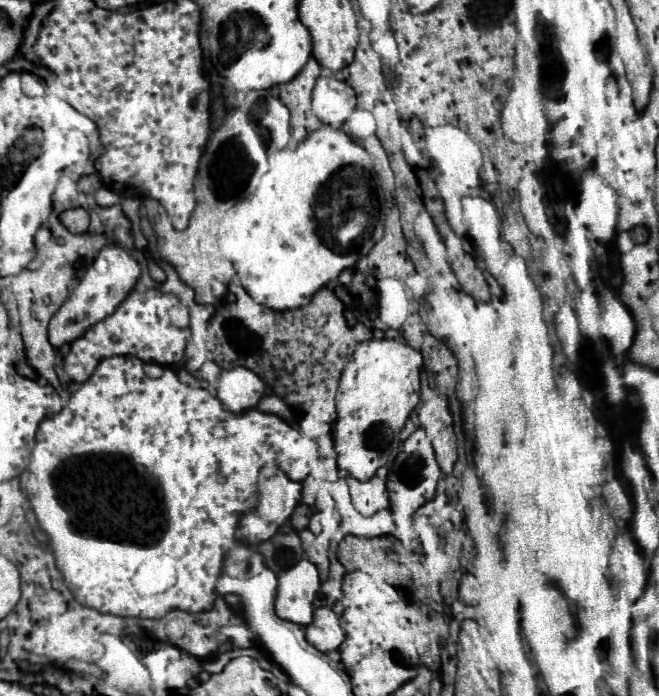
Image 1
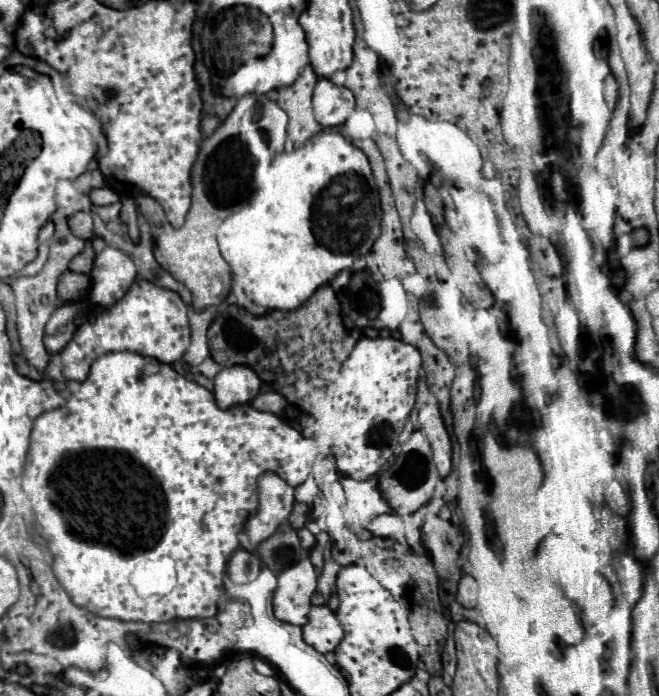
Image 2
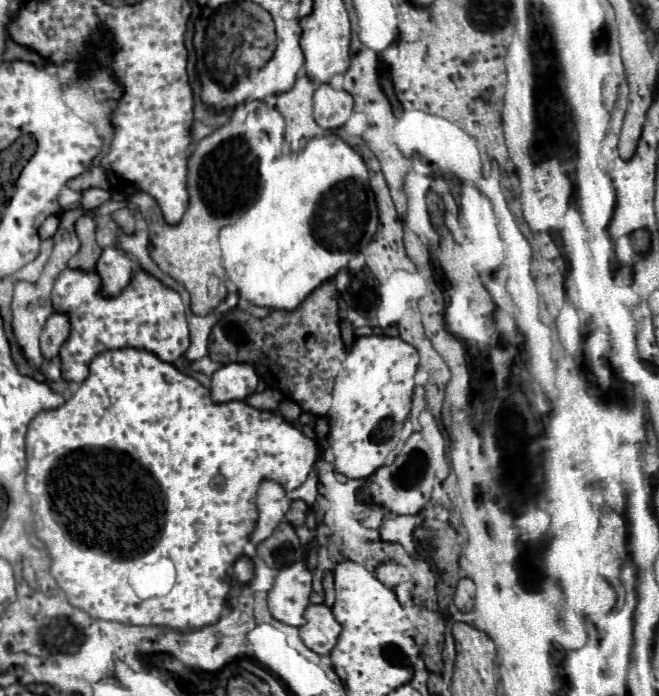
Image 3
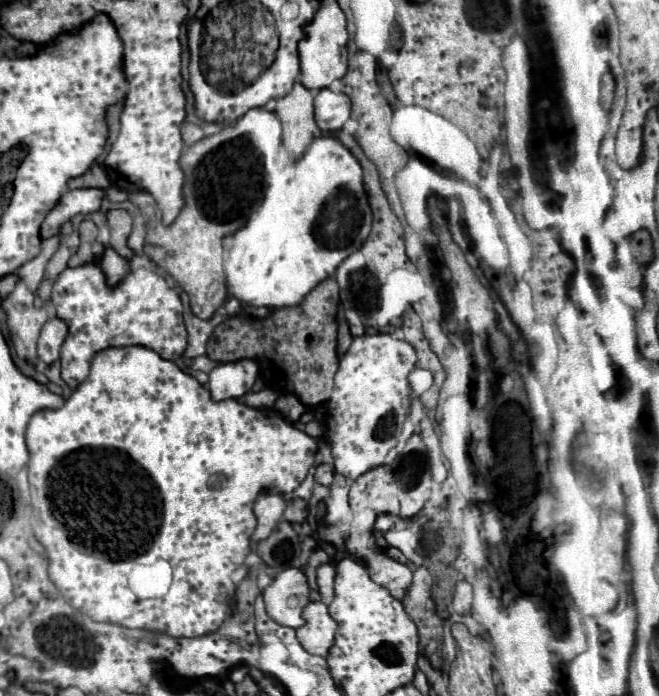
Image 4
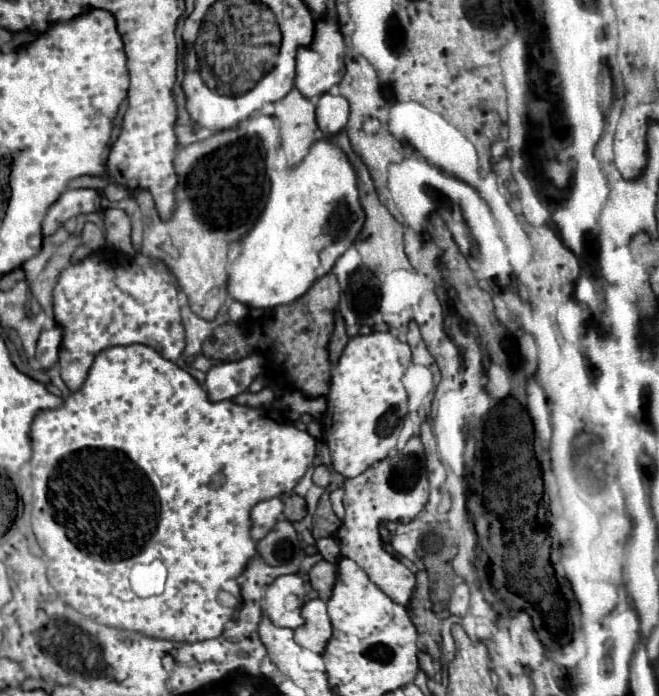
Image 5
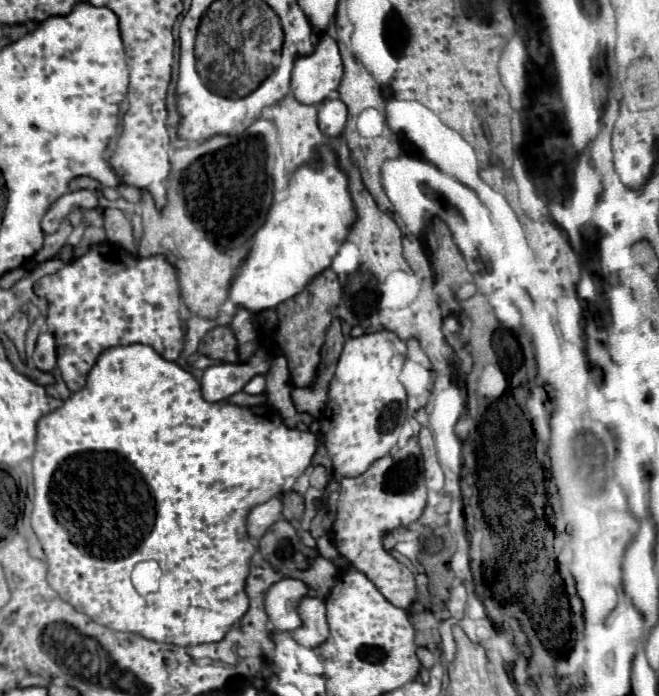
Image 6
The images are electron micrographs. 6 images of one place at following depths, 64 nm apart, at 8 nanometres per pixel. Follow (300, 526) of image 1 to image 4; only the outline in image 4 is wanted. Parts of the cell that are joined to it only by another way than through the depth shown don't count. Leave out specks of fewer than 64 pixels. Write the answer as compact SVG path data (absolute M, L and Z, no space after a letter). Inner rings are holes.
M292 498L292 500L288 500L288 508L284 512L284 518L292 524L302 524L304 518L306 518L306 508L308 508L306 500Z

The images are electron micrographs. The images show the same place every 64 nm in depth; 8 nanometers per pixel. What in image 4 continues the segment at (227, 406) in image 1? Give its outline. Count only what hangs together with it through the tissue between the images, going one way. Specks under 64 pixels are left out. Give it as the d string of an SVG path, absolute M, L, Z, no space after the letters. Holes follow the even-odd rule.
M238 360L230 364L220 364L210 372L208 390L212 400L242 398L252 390L258 376L258 364L254 360Z

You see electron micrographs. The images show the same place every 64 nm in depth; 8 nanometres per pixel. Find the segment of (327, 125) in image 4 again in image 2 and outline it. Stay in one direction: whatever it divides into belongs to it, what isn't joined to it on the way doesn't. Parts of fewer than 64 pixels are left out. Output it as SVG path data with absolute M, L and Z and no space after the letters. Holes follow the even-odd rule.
M328 78L318 80L312 100L314 100L314 110L320 114L330 110L336 112L340 108L344 108L348 114L354 110L354 94L344 86L336 86Z

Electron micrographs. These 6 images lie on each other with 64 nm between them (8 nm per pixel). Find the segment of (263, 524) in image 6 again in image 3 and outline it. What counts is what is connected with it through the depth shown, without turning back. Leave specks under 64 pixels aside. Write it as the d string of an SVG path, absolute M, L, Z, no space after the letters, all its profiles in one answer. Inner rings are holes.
M264 480L256 496L256 506L258 506L258 520L254 532L250 534L252 544L260 544L276 530L276 526L284 520L290 508L290 500L282 484L274 480Z

